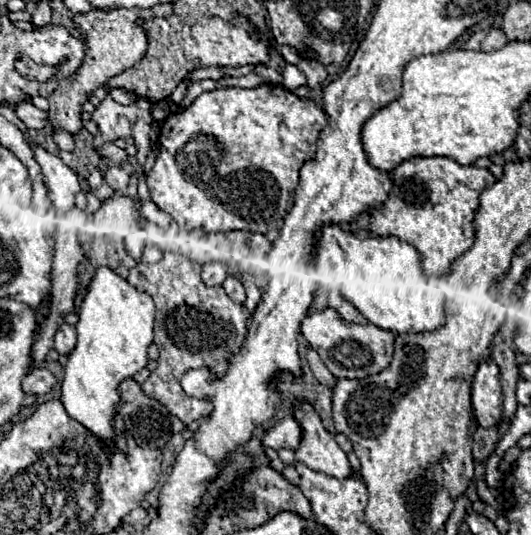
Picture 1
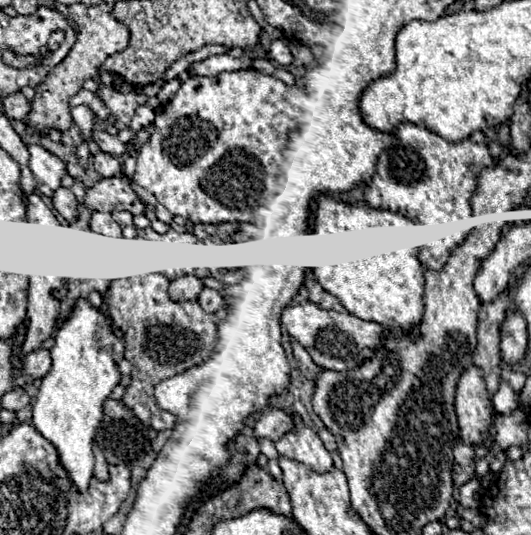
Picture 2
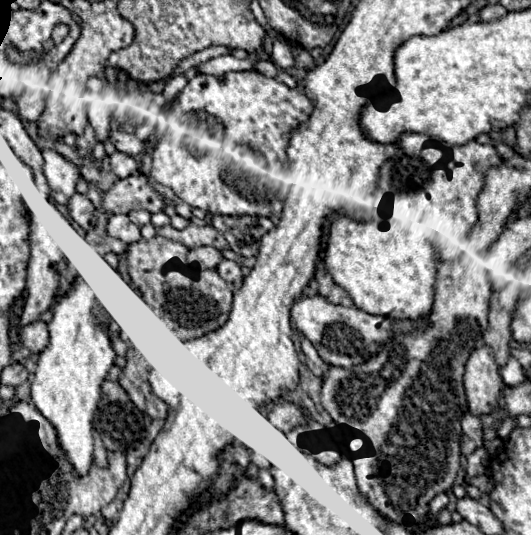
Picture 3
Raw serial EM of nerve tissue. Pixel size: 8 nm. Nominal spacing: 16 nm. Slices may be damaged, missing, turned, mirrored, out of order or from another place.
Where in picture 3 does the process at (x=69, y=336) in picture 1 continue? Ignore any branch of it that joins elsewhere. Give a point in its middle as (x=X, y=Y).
(x=35, y=336)

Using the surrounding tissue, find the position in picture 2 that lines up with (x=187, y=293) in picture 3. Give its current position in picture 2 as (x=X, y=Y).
(x=168, y=329)

